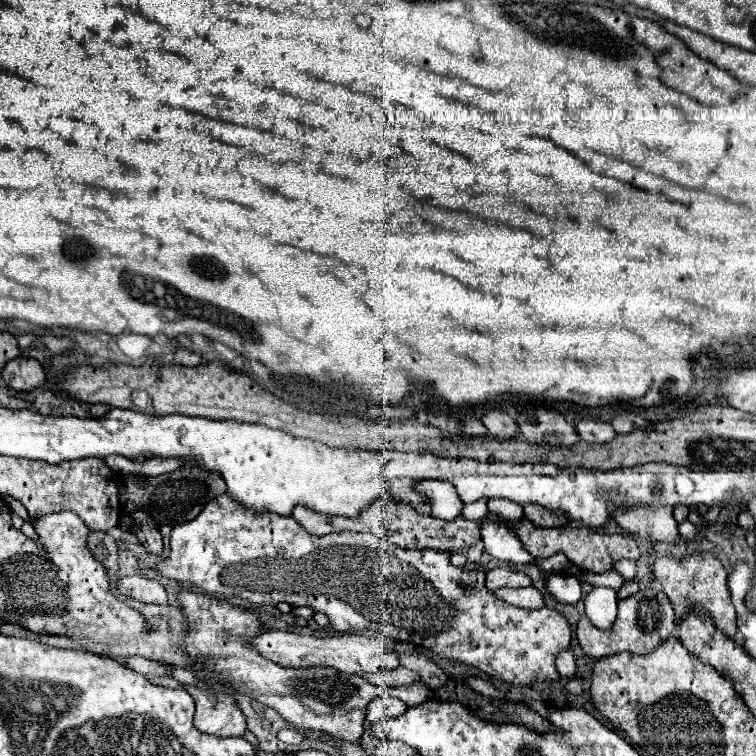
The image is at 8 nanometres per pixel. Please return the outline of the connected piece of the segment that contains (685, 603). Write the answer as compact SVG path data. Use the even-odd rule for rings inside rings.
M691 552L685 558L675 558L675 556L661 556L655 562L655 582L663 586L667 598L673 604L677 622L687 616L687 612L693 606L701 606L707 610L709 618L713 624L727 636L735 638L737 634L737 624L735 624L735 608L729 600L729 590L727 590L727 572L719 558L711 552Z

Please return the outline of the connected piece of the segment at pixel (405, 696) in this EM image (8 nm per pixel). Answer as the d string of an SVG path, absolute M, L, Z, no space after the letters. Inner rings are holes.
M413 684L413 686L403 686L403 688L393 688L389 686L389 696L395 696L399 700L403 700L407 706L415 706L425 702L427 698L431 698L431 690L425 684Z

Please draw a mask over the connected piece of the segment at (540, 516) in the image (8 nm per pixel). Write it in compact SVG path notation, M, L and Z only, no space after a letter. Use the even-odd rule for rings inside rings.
M525 506L525 518L529 518L535 526L565 526L569 522L567 516L563 516L563 512L551 512L547 508L541 508L541 506Z

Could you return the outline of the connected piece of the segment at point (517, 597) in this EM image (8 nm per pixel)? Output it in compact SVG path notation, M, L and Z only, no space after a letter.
M501 588L495 592L495 596L499 600L505 600L517 608L525 608L525 610L535 610L535 608L543 608L543 596L537 588L519 588L519 590L511 590L511 588Z

